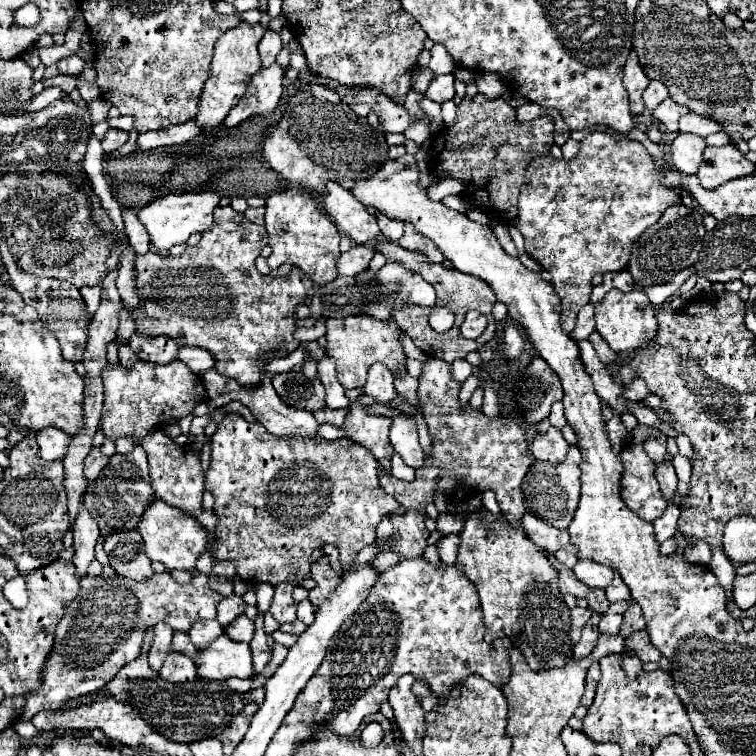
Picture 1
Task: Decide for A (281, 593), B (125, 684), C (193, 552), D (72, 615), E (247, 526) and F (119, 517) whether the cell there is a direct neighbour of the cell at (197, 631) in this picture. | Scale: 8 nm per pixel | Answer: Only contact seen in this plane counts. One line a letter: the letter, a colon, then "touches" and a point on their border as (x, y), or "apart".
A: apart
B: apart
C: apart
D: touches (199, 620)
E: apart
F: apart

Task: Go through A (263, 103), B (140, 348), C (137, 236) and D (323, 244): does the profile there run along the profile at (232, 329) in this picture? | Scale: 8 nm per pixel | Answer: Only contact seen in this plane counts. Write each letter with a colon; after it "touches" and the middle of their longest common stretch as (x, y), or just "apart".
A: apart
B: touches (159, 335)
C: touches (142, 254)
D: touches (305, 275)

